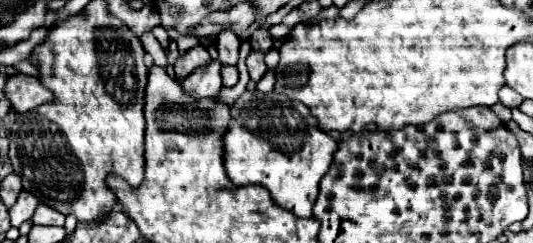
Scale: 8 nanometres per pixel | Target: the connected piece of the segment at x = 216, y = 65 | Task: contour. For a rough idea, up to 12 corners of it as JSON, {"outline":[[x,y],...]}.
{"outline":[[211,61],[181,81],[197,101],[221,91],[221,63]]}

